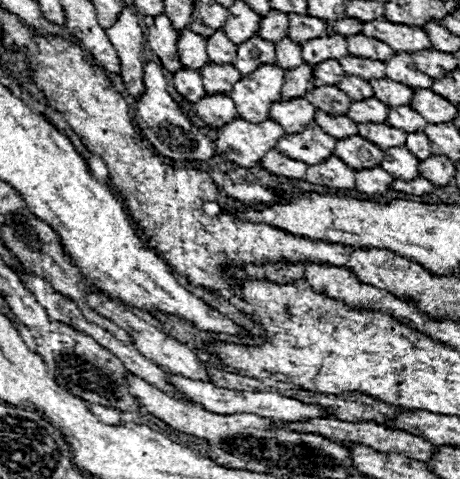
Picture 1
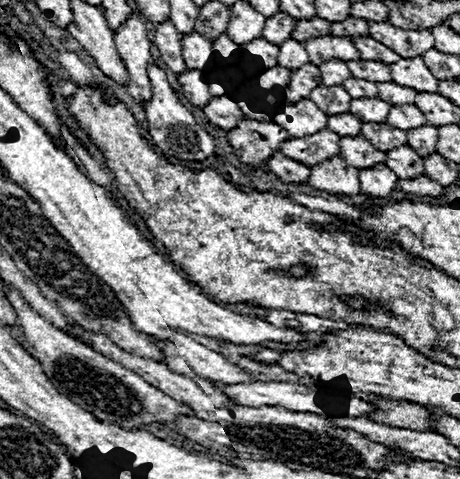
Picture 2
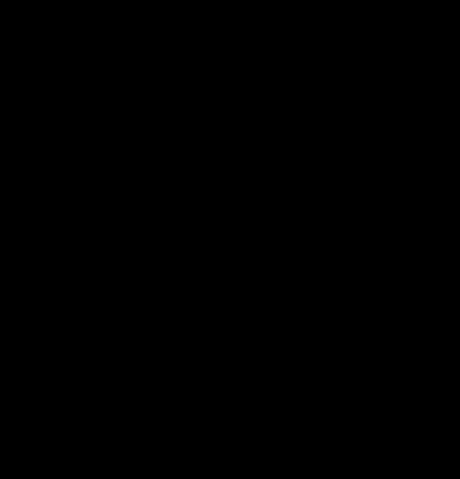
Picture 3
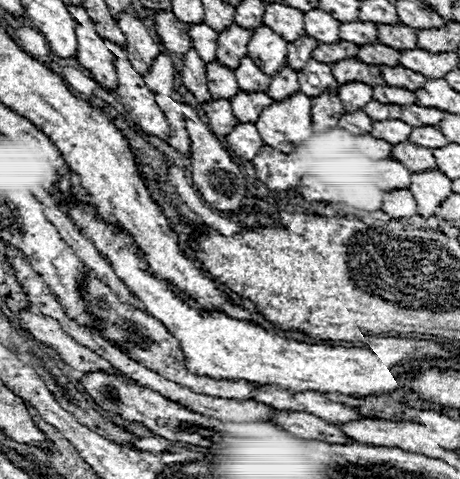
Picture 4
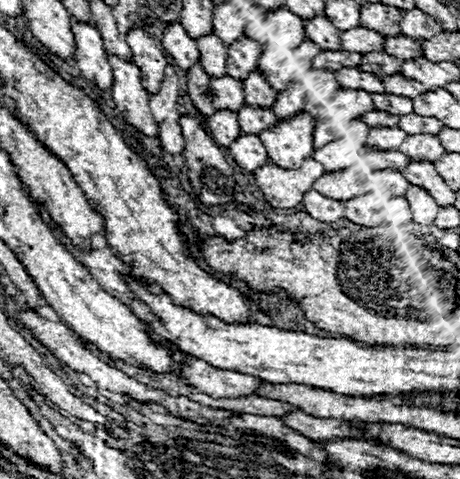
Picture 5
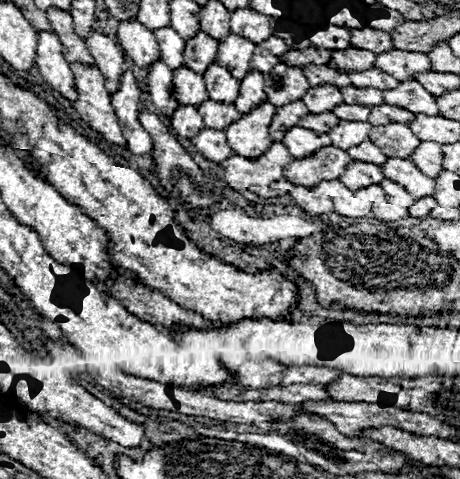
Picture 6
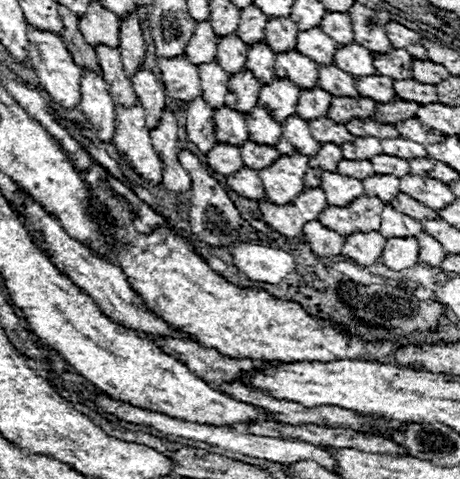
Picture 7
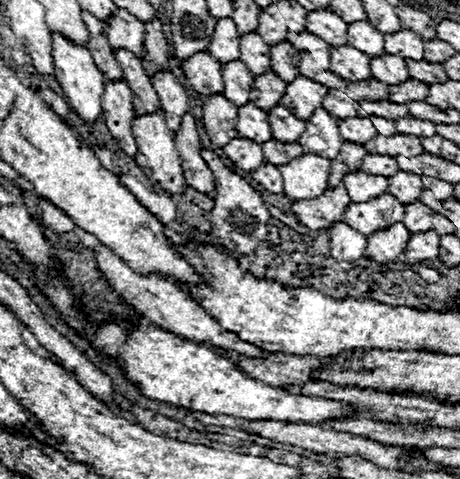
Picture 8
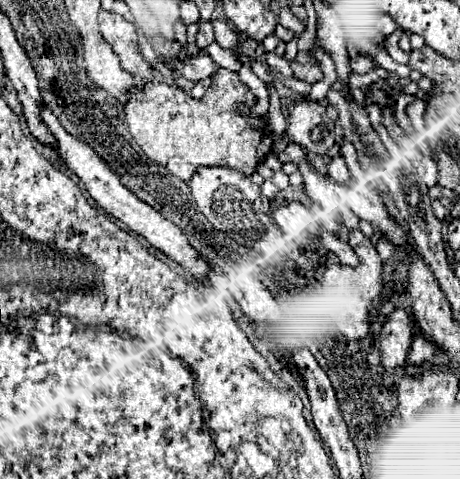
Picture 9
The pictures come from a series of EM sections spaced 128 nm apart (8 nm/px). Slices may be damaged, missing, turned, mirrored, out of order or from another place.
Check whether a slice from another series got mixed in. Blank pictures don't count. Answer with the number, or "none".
9

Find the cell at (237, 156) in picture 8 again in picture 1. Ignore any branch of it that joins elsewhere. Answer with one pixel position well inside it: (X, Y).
(188, 82)

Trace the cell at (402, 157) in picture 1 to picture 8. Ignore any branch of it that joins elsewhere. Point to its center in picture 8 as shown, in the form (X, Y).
(453, 250)

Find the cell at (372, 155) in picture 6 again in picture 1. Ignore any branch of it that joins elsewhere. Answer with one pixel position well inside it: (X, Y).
(340, 126)

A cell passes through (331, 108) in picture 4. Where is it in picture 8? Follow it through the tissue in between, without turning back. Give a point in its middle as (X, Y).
(349, 159)

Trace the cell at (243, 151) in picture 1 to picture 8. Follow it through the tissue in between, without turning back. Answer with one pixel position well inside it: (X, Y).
(331, 206)

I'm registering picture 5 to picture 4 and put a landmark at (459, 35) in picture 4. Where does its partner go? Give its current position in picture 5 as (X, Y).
(452, 36)

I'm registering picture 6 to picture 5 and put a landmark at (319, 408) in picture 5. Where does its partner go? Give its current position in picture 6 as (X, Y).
(322, 390)

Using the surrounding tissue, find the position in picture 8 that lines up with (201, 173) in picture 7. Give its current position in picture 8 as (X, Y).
(218, 162)

